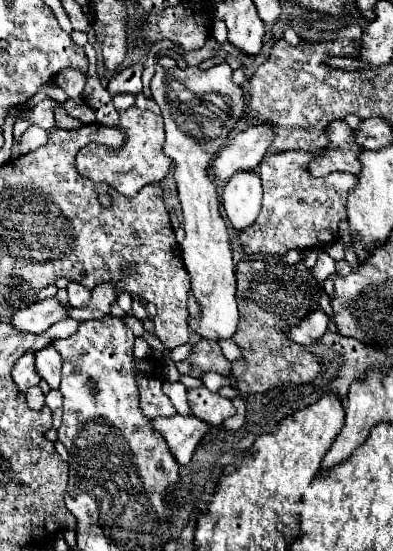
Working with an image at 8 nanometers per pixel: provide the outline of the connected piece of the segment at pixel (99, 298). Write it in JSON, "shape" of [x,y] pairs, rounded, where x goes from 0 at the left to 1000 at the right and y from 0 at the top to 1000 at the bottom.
{"shape":[[[260,514],[254,521],[239,525],[234,543],[229,543],[229,550],[219,557],[209,557],[209,561],[178,561],[178,579],[188,579],[188,583],[204,586],[204,583],[249,579],[249,575],[275,572],[275,561],[280,561],[280,554],[295,543],[295,532],[290,528],[295,528],[290,517]]]}

